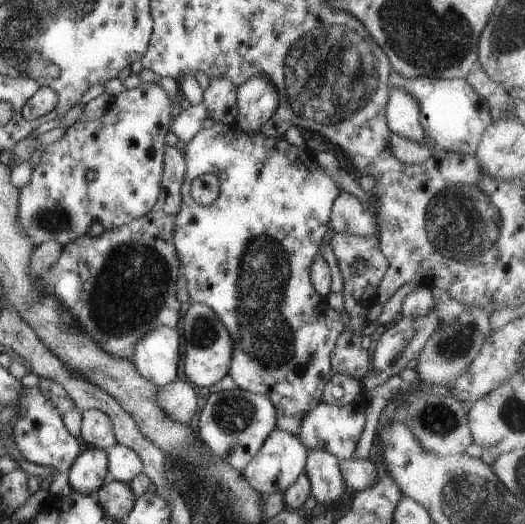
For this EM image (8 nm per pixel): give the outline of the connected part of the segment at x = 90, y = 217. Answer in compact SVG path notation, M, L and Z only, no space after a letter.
M145 75L138 87L131 90L126 89L120 95L113 97L111 104L99 119L86 122L77 121L66 129L66 133L60 140L46 145L44 152L40 155L40 161L33 164L29 184L20 189L21 197L19 197L19 211L17 214L18 226L27 237L30 237L35 246L49 240L58 241L59 244L64 246L81 236L91 234L90 229L93 223L99 223L105 230L112 230L129 225L134 219L139 219L151 211L161 191L160 183L166 152L165 135L170 131L171 110L173 109L172 101L169 99L167 92L159 87L157 83L157 77Z

